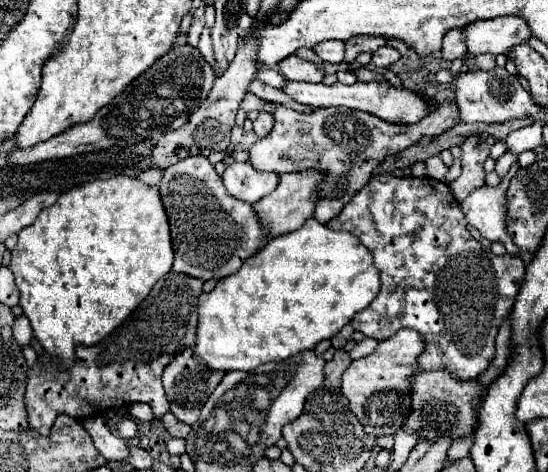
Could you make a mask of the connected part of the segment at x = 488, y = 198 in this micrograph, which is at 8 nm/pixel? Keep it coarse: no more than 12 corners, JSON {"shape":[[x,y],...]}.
{"shape":[[516,162],[498,187],[474,189],[462,203],[470,225],[510,254],[506,191],[519,169]]}

